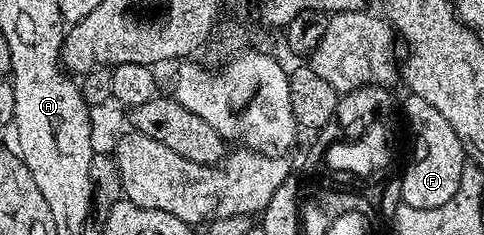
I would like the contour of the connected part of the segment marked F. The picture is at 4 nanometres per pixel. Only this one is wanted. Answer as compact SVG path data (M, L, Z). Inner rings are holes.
M406 94L404 98L405 115L409 118L410 125L417 130L417 139L425 148L422 149L421 156L406 169L405 176L401 179L399 199L401 203L415 209L435 209L446 201L451 201L451 197L455 197L455 189L459 189L459 181L467 166L465 146L459 141L455 129L447 125L447 117L443 117L439 109L418 95Z

